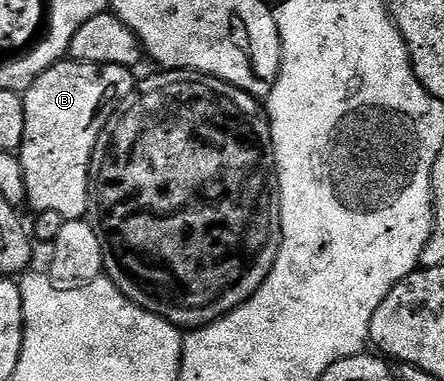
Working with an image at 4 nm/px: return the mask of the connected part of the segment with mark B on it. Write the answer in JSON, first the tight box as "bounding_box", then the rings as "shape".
{"bounding_box":[18,58,137,221],"shape":[[[64,58],[58,64],[54,64],[49,70],[45,70],[45,74],[41,74],[41,78],[37,78],[37,82],[33,82],[33,86],[29,86],[26,92],[22,93],[23,105],[25,106],[25,128],[24,138],[18,150],[18,158],[21,162],[21,170],[25,170],[25,190],[27,191],[26,203],[35,207],[36,213],[45,210],[53,210],[57,214],[61,214],[64,221],[81,220],[88,215],[91,206],[91,159],[93,158],[93,150],[97,146],[97,138],[101,134],[101,130],[109,122],[109,118],[114,114],[115,109],[126,96],[130,96],[135,91],[137,83],[136,73],[132,69],[125,66],[113,66],[112,64],[82,64],[70,58]]]}

